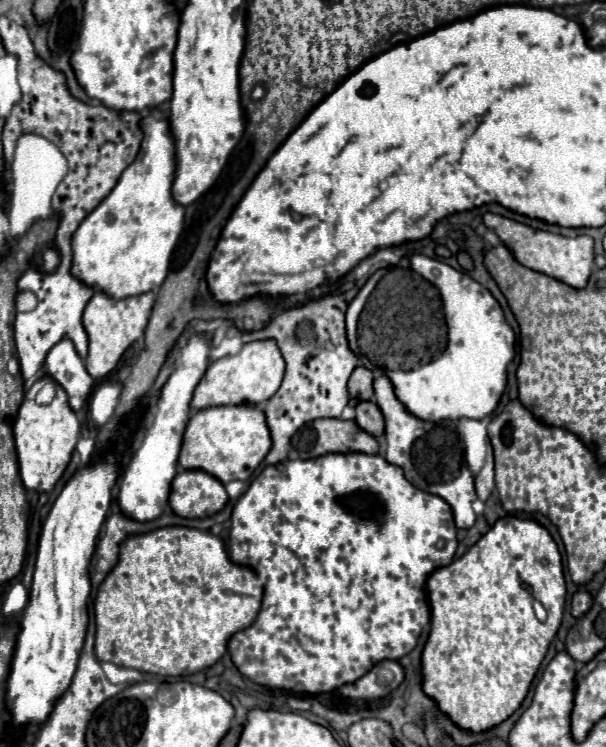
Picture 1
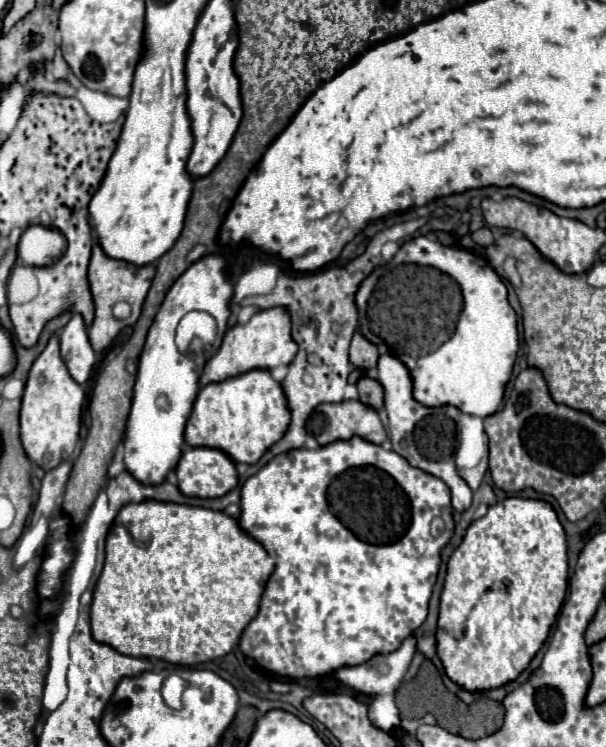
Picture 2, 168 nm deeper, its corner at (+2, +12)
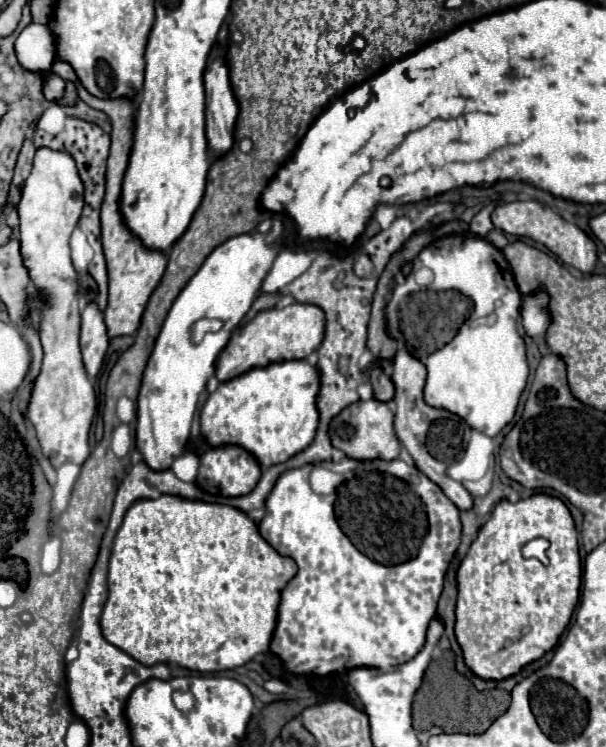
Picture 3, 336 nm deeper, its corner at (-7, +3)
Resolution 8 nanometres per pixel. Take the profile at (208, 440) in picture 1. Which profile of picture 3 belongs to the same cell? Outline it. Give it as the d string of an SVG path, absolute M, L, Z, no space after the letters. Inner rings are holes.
M281 361L271 363L269 367L251 369L231 381L219 383L217 391L211 393L201 409L201 437L209 447L237 445L249 451L261 467L277 465L303 451L315 437L319 415L315 409L315 397L319 391L319 373L307 361Z

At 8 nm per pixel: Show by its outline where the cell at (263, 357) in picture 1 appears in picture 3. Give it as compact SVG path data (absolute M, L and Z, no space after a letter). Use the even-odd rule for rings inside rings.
M291 303L283 309L261 311L253 321L233 331L229 345L219 355L215 377L225 383L255 367L267 367L279 361L299 361L307 359L323 341L323 311L315 305Z

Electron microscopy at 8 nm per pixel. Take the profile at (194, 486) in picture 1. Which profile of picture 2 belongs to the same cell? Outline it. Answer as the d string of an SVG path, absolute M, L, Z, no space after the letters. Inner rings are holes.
M190 448L176 466L178 488L186 496L218 498L236 488L234 460L218 448Z

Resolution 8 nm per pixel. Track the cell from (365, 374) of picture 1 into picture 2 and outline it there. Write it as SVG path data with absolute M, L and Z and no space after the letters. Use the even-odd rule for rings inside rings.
M356 332L350 344L350 362L364 370L374 368L378 362L378 346L366 340L360 332Z

